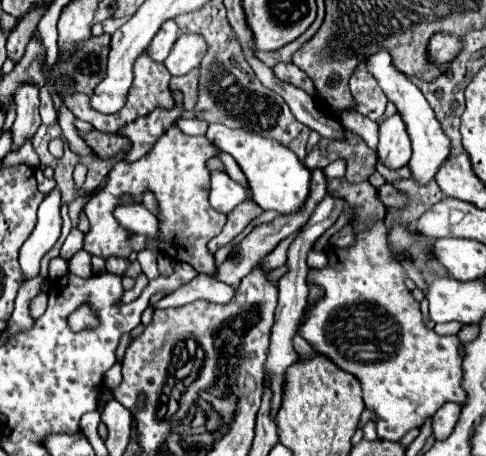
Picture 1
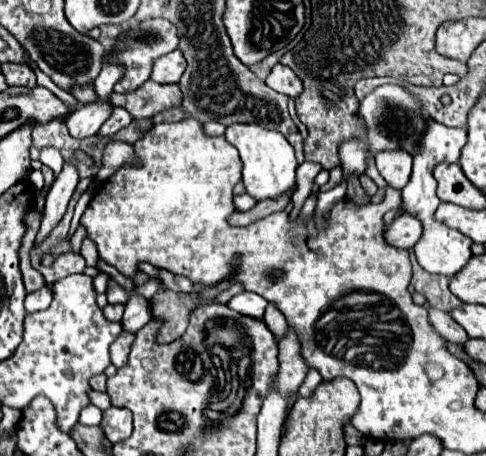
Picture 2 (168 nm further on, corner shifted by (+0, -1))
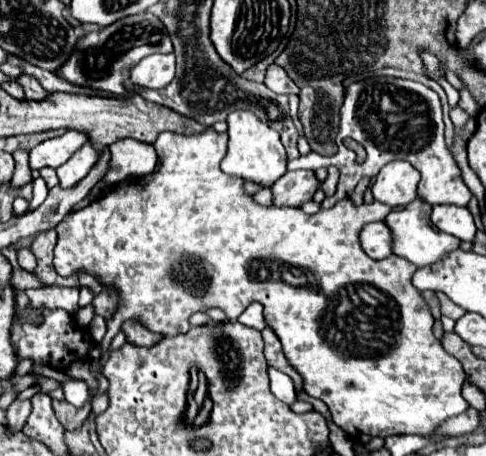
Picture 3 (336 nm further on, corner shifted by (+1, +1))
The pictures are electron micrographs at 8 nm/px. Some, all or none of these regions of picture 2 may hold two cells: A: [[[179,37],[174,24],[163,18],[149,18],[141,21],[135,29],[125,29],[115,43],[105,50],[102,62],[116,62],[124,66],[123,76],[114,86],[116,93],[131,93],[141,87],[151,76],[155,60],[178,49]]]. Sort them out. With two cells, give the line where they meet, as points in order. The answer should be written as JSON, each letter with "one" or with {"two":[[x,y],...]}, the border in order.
{"A":"one"}

